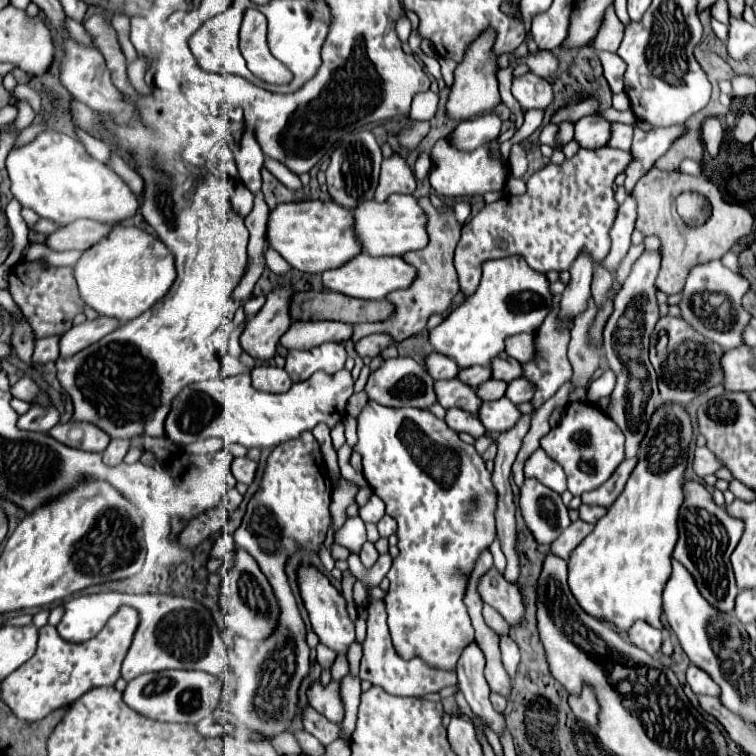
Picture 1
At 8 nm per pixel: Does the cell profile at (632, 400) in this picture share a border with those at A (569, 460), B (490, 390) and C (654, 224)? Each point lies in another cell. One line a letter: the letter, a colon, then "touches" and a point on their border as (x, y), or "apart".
A: touches (621, 432)
B: apart
C: touches (660, 269)

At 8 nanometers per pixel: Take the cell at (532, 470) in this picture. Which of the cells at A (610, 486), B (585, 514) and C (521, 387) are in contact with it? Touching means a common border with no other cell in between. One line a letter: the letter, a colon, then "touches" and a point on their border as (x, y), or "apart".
A: apart
B: apart
C: apart

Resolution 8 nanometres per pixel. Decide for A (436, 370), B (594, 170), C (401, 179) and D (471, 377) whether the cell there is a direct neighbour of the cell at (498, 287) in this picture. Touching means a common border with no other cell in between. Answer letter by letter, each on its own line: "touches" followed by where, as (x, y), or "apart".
A: touches (449, 357)
B: touches (505, 257)
C: apart
D: touches (475, 365)

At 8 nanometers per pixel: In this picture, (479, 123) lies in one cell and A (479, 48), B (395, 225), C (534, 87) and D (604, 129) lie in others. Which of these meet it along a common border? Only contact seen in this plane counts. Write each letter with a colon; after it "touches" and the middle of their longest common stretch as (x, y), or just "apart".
A: touches (476, 116)
B: apart
C: apart
D: apart

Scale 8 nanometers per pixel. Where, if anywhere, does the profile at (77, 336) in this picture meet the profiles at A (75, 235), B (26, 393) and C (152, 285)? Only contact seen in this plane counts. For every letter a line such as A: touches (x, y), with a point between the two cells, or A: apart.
A: apart
B: apart
C: touches (111, 317)

